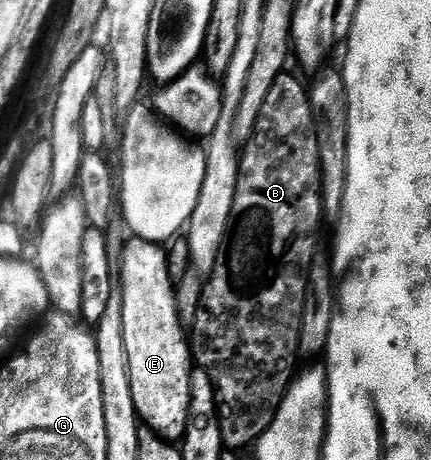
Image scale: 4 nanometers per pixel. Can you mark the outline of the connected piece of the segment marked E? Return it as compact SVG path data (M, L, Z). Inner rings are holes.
M133 236L126 244L119 262L119 293L123 308L123 348L127 350L127 368L131 380L131 396L135 400L138 419L160 438L174 444L185 436L189 422L189 375L191 373L191 346L182 333L176 312L175 284L169 278L169 259L156 242L144 242Z

